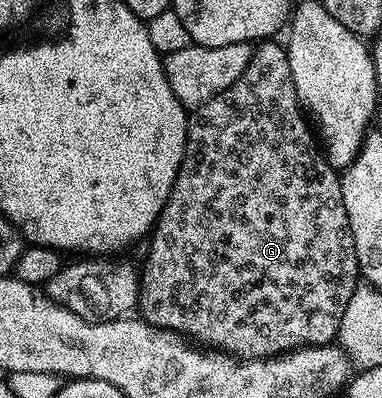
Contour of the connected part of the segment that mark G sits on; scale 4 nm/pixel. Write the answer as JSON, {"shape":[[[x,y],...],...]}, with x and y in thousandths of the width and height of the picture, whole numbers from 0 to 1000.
{"shape":[[[686,101],[665,116],[665,138],[649,171],[586,231],[576,231],[534,266],[516,269],[495,289],[487,322],[487,379],[471,412],[471,432],[450,462],[450,482],[429,513],[424,538],[390,590],[393,631],[382,638],[382,671],[366,678],[366,789],[419,829],[448,829],[510,864],[618,899],[683,905],[717,899],[780,879],[788,869],[848,869],[885,847],[893,796],[921,751],[924,729],[940,719],[942,691],[932,653],[932,613],[921,613],[921,573],[911,573],[911,543],[901,533],[895,450],[887,430],[853,410],[851,384],[796,284],[764,211],[764,171],[754,161],[749,118],[728,101]]]}

